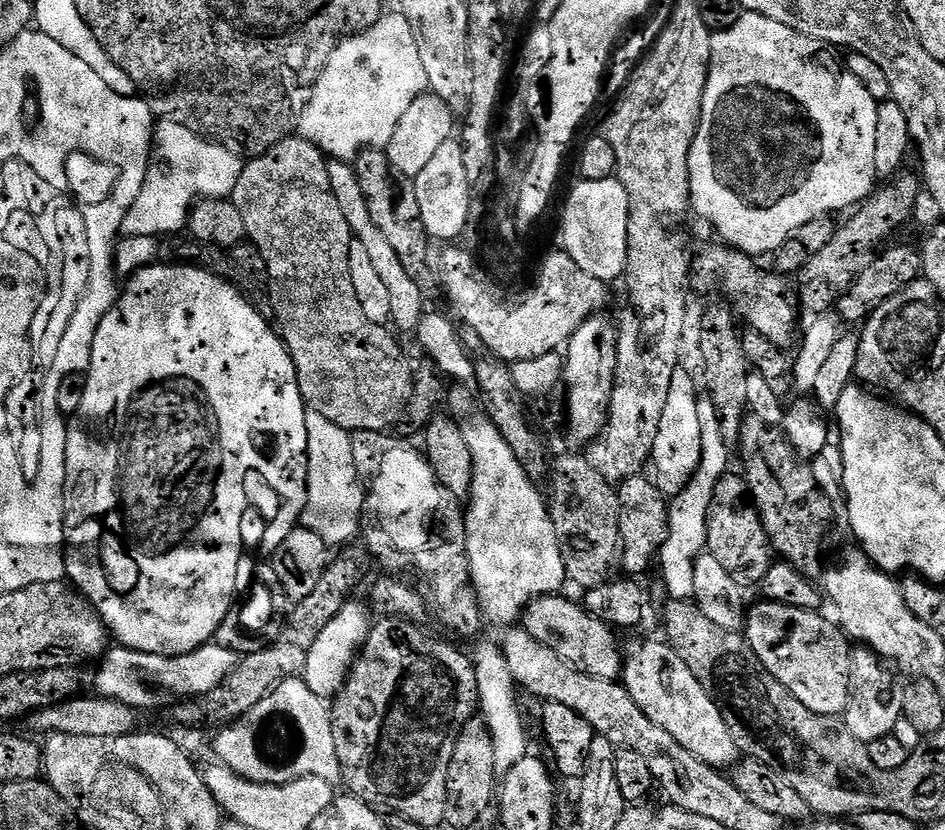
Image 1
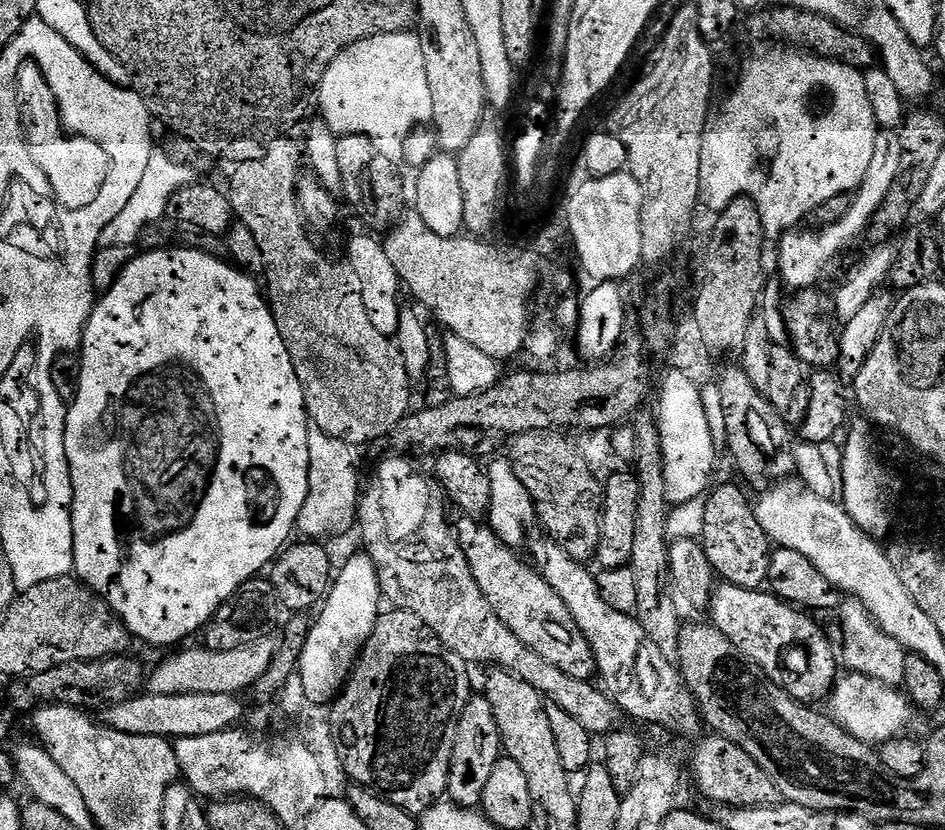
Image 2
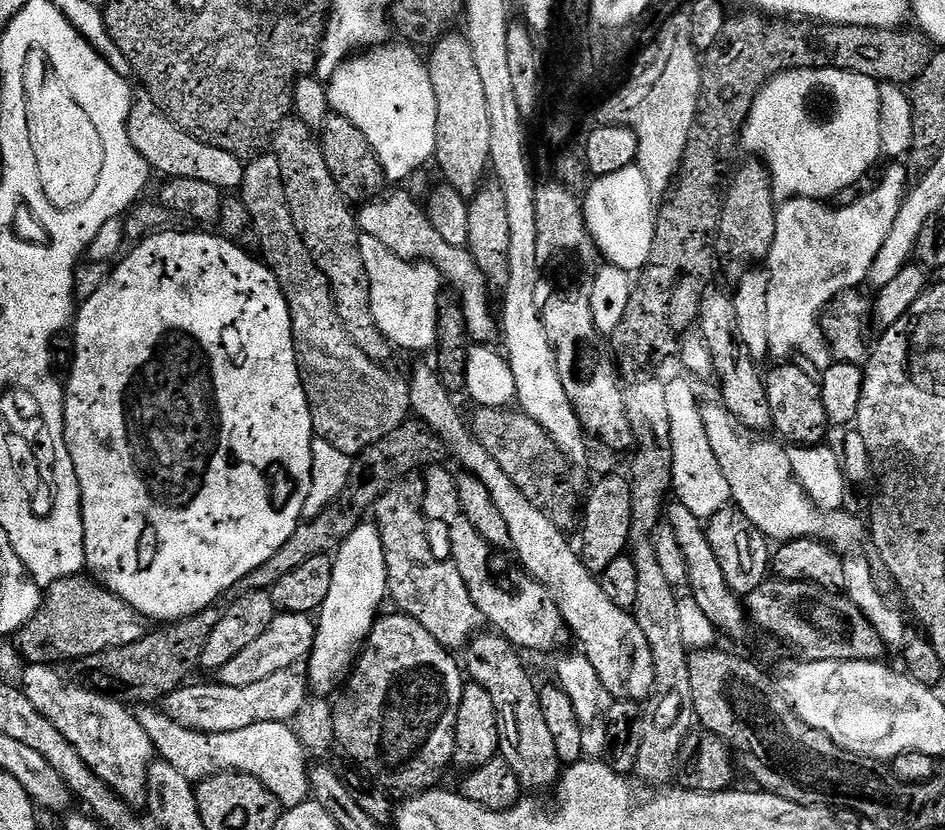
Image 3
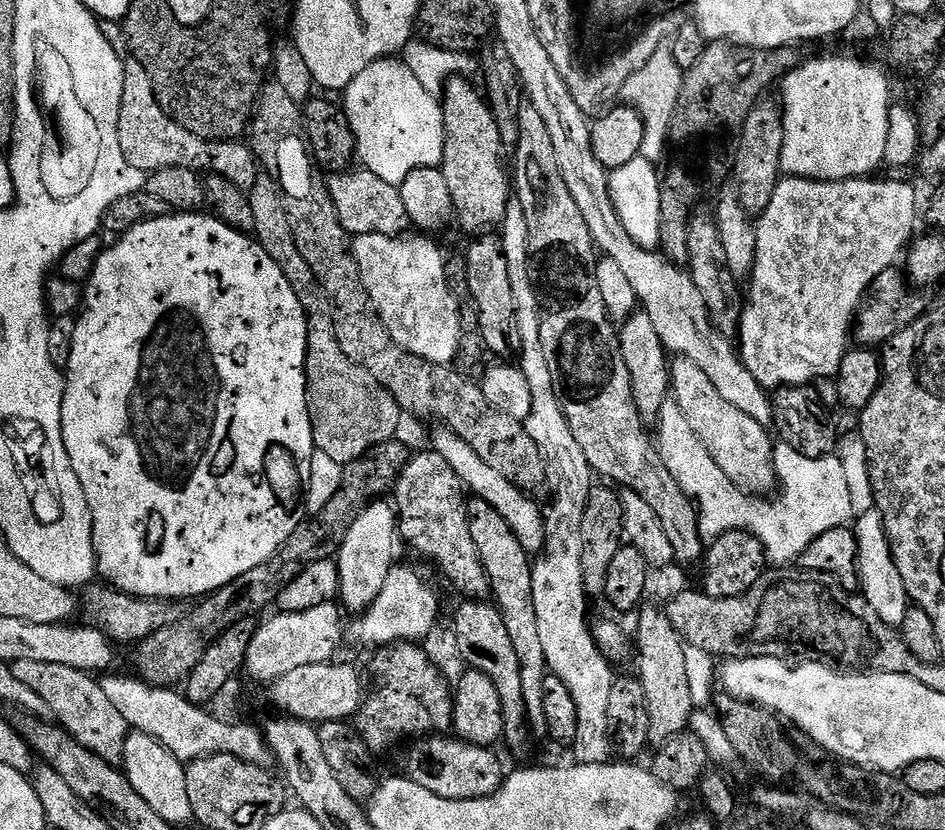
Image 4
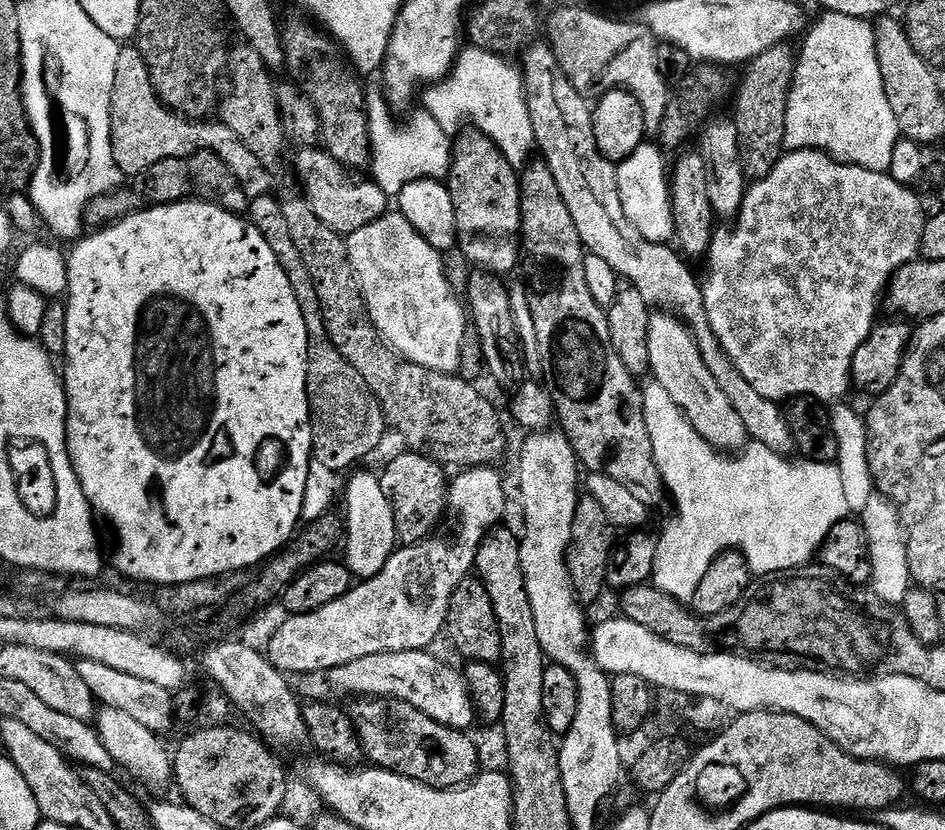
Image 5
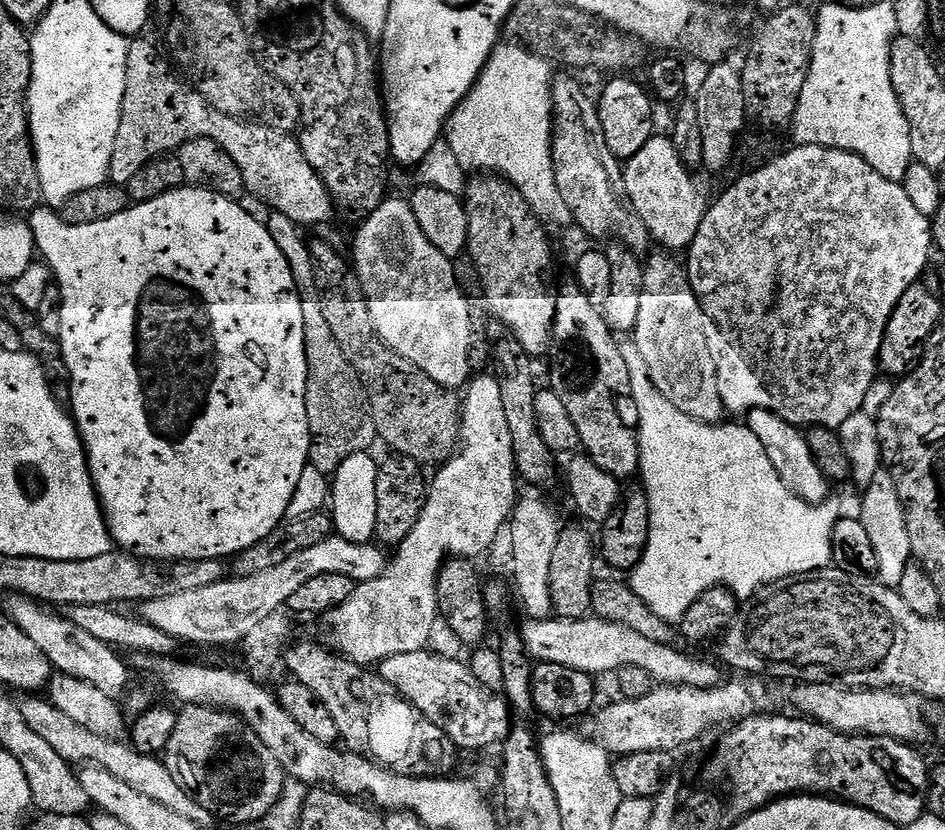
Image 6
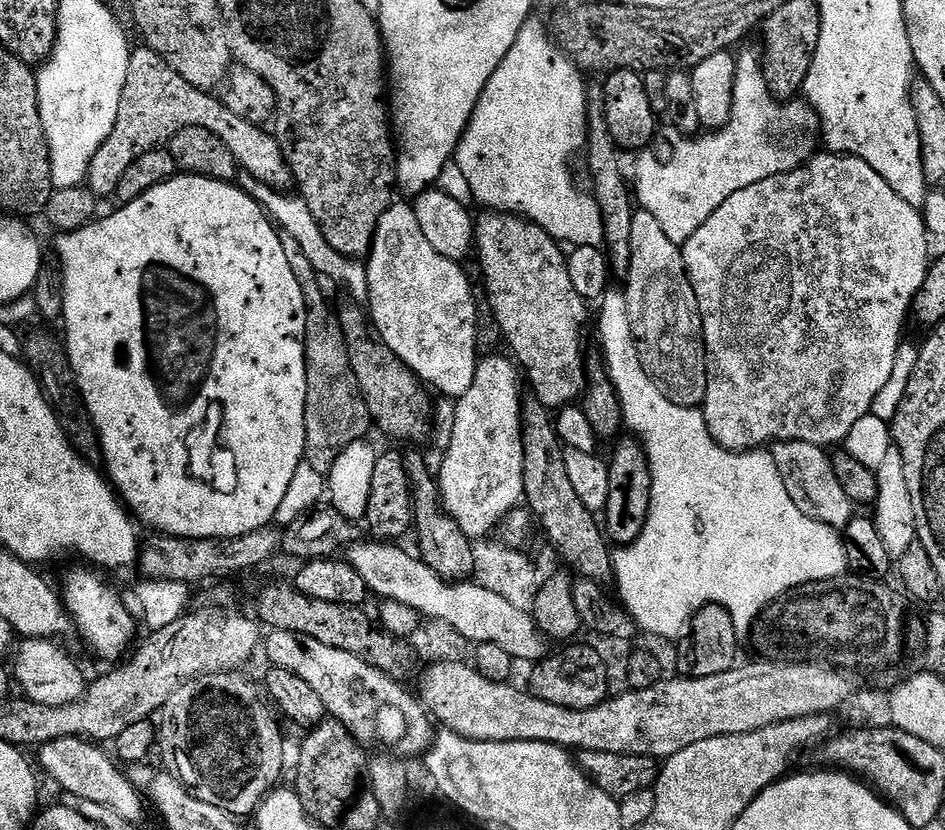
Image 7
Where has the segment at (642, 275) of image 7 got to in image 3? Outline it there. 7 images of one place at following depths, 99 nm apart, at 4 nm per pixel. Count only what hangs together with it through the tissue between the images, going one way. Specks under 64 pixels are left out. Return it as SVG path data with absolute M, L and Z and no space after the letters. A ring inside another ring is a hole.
M720 402L700 408L700 426L710 442L710 450L714 450L714 458L718 458L718 466L730 486L735 507L754 522L769 541L783 542L809 536L811 540L831 544L841 554L848 554L863 536L865 539L865 521L863 524L848 510L826 512L805 494L792 474L790 458L783 443L775 439L763 440L760 437L763 435L744 428Z

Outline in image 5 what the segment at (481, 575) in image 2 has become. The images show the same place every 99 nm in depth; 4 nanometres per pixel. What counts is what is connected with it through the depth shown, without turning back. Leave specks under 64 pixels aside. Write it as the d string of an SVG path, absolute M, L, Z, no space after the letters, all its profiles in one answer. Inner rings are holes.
M404 450L401 456L396 456L384 472L379 473L382 494L390 504L394 516L396 538L401 545L419 544L429 539L436 528L436 523L446 512L446 493L450 487L449 477L444 477L445 469L437 460L423 456L411 450Z

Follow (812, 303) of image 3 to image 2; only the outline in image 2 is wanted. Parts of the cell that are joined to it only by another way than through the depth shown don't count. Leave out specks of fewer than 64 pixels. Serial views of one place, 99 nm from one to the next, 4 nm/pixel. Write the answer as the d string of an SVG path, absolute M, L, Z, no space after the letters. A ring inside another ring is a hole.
M877 131L874 142L874 158L870 158L870 170L866 170L866 178L851 197L852 205L841 220L825 226L821 232L800 232L789 230L779 237L780 261L778 275L790 289L812 290L828 272L828 267L859 238L863 232L869 231L877 212L884 204L884 199L890 194L890 186L894 186L894 178L898 178L902 166L902 142L899 131Z

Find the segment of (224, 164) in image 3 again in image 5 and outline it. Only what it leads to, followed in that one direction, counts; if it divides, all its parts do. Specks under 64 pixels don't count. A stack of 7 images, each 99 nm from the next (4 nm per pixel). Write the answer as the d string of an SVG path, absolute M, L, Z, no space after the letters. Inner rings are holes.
M121 47L118 58L118 74L114 78L112 95L112 140L113 158L118 170L128 178L134 178L146 166L162 162L162 158L182 158L187 160L195 152L213 152L234 170L234 178L242 182L249 198L269 195L272 184L269 169L254 158L254 154L238 138L238 134L227 128L223 122L197 122L187 119L178 112L167 108L152 85L152 75L139 47Z

